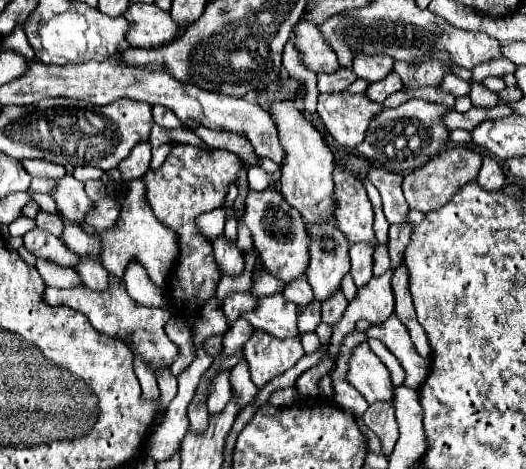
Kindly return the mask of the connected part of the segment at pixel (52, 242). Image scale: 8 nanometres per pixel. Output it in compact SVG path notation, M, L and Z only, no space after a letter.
M32 229L24 235L24 247L18 249L20 257L28 263L28 265L34 265L36 263L36 257L42 257L42 259L50 259L58 265L64 265L64 267L72 267L76 261L78 261L78 255L72 253L70 249L64 247L64 243L52 235L52 233L44 233L42 229Z

